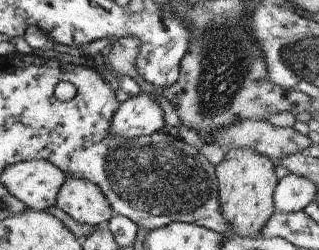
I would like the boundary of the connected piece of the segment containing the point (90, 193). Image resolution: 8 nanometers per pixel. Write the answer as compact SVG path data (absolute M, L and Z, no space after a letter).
M66 177L55 205L77 222L91 226L104 226L115 215L103 191L94 182L75 177Z

